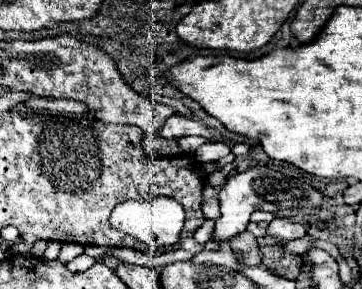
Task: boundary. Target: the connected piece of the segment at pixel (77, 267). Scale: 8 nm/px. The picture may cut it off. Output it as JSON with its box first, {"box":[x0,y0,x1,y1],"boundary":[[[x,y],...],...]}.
{"box":[67,253,97,273],"boundary":[[[81,253],[79,257],[75,257],[73,261],[69,261],[69,263],[67,263],[67,269],[71,269],[71,271],[79,273],[79,271],[87,271],[87,269],[89,269],[89,267],[93,267],[95,263],[97,263],[97,259],[93,259],[93,257],[89,257],[89,255]]]}

